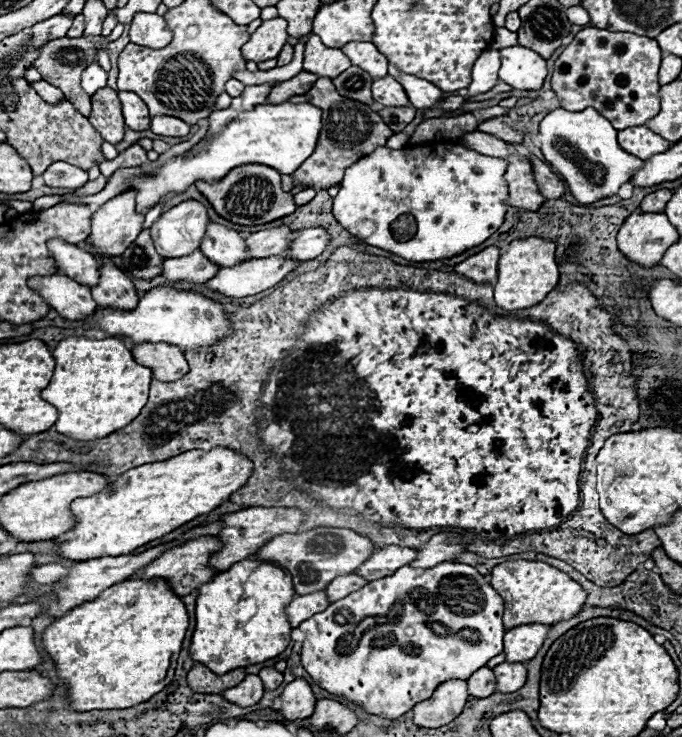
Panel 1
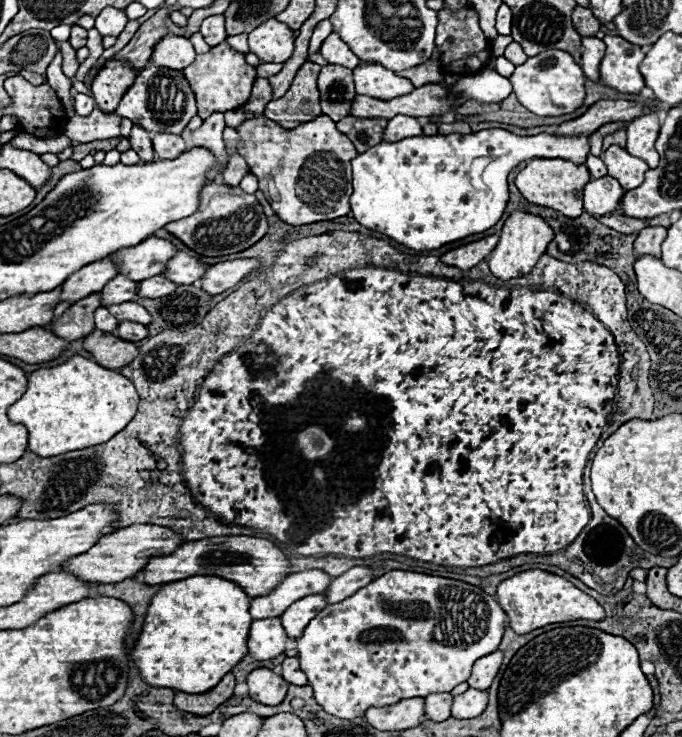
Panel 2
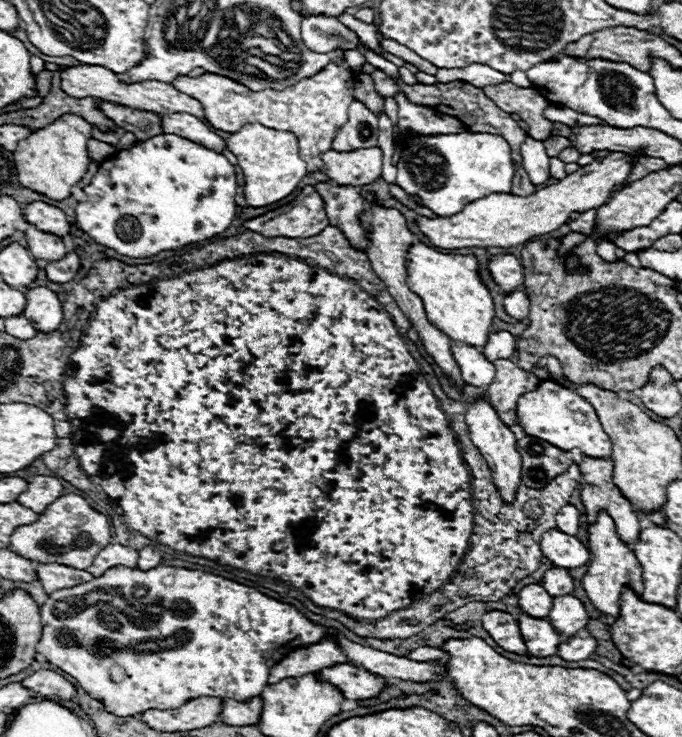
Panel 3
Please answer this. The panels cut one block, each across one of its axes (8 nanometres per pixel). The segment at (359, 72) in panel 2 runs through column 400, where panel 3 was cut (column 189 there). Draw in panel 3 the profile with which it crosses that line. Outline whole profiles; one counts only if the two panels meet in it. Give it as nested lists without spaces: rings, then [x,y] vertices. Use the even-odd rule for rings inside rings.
[[[346,60],[342,64],[330,62],[314,76],[302,78],[286,90],[266,88],[260,92],[252,92],[248,86],[212,72],[206,72],[198,78],[180,76],[176,78],[176,82],[172,82],[172,86],[196,98],[198,102],[204,102],[206,120],[218,130],[238,132],[244,124],[252,122],[260,122],[276,130],[290,130],[292,134],[296,134],[300,154],[308,162],[308,174],[324,172],[324,162],[320,160],[320,156],[332,148],[332,140],[338,128],[348,122],[348,106],[354,102],[354,74]]]

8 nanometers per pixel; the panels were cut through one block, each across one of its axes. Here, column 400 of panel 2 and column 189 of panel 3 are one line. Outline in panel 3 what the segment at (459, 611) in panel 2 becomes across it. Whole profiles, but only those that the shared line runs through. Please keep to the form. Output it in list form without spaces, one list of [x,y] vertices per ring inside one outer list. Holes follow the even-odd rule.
[[[116,566],[116,568],[110,568],[106,570],[102,576],[98,578],[92,578],[90,582],[82,582],[80,586],[72,586],[72,590],[56,590],[56,594],[48,594],[48,600],[44,602],[44,606],[40,608],[40,618],[42,618],[42,638],[40,642],[36,644],[36,650],[54,666],[58,666],[60,670],[64,670],[66,674],[70,674],[72,678],[76,678],[78,686],[84,688],[84,692],[102,702],[104,708],[116,716],[134,716],[134,714],[140,714],[144,710],[150,710],[150,708],[160,708],[160,710],[170,710],[170,708],[178,708],[182,706],[184,702],[188,700],[194,700],[194,698],[200,698],[200,696],[216,696],[216,698],[234,698],[234,700],[248,700],[248,698],[254,698],[262,692],[262,688],[268,684],[268,672],[270,668],[280,662],[282,658],[286,658],[290,652],[294,652],[296,648],[302,648],[302,646],[310,646],[310,644],[316,644],[320,642],[322,638],[326,636],[336,636],[336,644],[338,648],[346,654],[348,662],[358,666],[358,668],[364,668],[372,674],[378,674],[378,676],[384,676],[384,678],[402,678],[402,680],[416,680],[416,682],[426,682],[426,680],[442,680],[446,676],[444,668],[434,664],[434,662],[412,662],[404,656],[392,656],[392,654],[386,654],[386,652],[380,652],[380,650],[374,650],[374,648],[366,648],[366,646],[358,646],[354,642],[350,642],[348,638],[344,638],[344,634],[340,634],[336,628],[326,628],[322,624],[314,624],[312,620],[308,620],[300,610],[296,610],[294,606],[290,604],[284,604],[284,602],[278,602],[274,598],[268,598],[266,594],[254,590],[254,588],[248,588],[244,584],[238,584],[238,582],[232,582],[228,578],[222,578],[222,576],[214,576],[214,574],[208,574],[208,572],[198,572],[198,570],[186,570],[186,568],[174,568],[174,566],[158,566],[158,568],[152,568],[152,570],[132,570],[132,568],[126,568],[126,566]]]

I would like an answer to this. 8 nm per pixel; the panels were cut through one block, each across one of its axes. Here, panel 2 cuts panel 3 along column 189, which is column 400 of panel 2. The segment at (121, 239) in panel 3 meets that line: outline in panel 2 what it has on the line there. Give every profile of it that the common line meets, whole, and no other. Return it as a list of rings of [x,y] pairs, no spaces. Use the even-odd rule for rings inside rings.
[[[488,128],[472,134],[420,134],[402,138],[398,142],[380,142],[350,162],[354,186],[354,192],[350,196],[352,216],[364,228],[386,234],[394,242],[404,244],[412,250],[436,250],[448,242],[484,232],[502,218],[510,196],[506,176],[520,162],[532,158],[564,158],[574,164],[582,164],[586,152],[588,136],[558,138],[546,132],[536,136],[518,136],[502,128]]]

